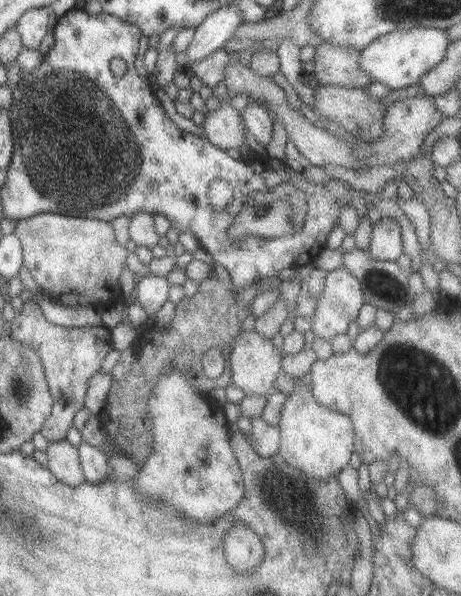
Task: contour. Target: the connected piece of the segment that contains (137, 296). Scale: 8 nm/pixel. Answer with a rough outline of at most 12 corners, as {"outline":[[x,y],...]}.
{"outline":[[137,277],[134,301],[147,316],[167,300],[166,277]]}

